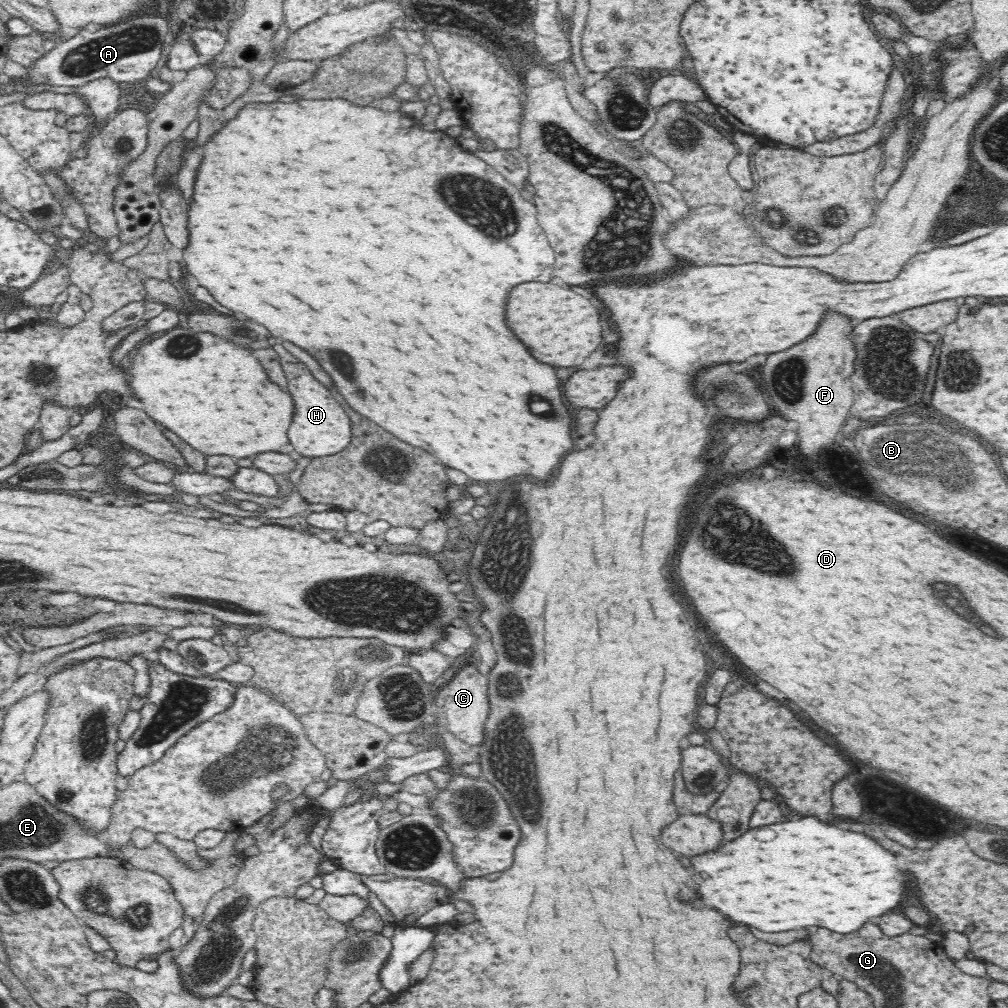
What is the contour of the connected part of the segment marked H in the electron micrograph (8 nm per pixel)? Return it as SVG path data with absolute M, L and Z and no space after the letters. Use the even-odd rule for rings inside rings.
M280 343L276 344L274 348L280 354L284 372L288 376L288 390L290 390L290 396L294 398L294 406L296 406L292 426L288 430L288 438L290 438L290 444L294 446L294 450L298 454L310 458L328 456L328 454L336 454L344 450L350 444L352 429L350 419L344 413L342 406L334 399L328 388L324 388L321 382L314 380L314 376L310 374L310 370L304 363L288 350L284 350Z

